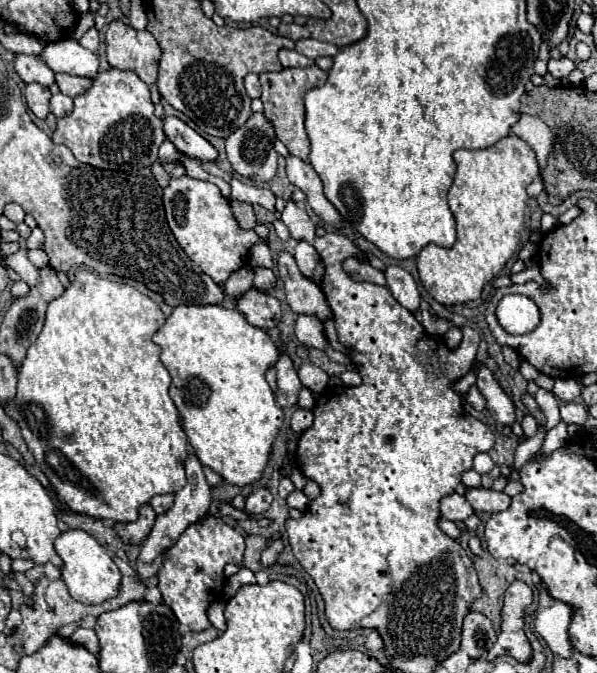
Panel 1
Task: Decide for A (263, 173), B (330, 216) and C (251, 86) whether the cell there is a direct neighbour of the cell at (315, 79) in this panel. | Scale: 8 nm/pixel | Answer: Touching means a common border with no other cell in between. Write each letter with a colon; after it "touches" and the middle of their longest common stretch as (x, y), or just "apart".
A: touches (271, 124)
B: touches (298, 157)
C: touches (260, 85)

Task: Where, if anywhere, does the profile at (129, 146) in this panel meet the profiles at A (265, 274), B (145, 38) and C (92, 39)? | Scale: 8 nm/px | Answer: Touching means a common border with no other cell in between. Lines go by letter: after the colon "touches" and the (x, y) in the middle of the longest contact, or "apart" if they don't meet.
A: apart
B: touches (140, 79)
C: apart

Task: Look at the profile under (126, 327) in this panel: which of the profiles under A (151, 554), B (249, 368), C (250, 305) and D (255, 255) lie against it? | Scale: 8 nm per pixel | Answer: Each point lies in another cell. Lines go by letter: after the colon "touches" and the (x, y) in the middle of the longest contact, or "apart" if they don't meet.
A: touches (185, 475)
B: touches (170, 384)
C: apart
D: apart

